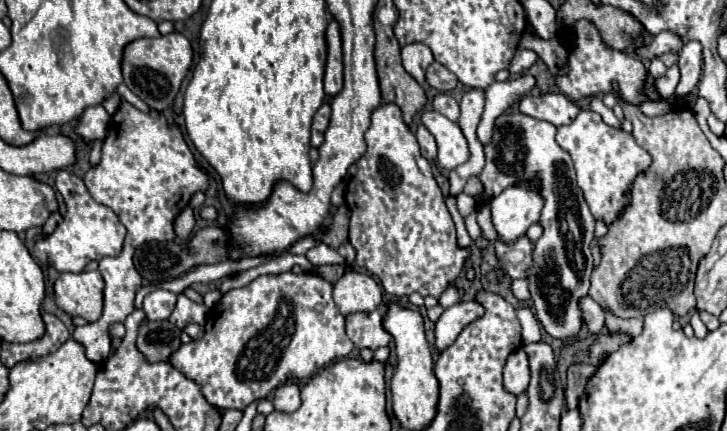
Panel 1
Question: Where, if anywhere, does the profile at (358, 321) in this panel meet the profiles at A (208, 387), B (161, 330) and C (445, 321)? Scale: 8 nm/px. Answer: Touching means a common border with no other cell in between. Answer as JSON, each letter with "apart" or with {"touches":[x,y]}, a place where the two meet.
{"A":{"touches":[347,334]},"B":"apart","C":"apart"}

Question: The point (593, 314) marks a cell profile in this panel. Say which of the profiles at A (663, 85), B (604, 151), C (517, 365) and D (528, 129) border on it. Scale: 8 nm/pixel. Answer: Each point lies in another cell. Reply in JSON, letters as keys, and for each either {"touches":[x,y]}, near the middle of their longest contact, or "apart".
{"A":"apart","B":"apart","C":"apart","D":{"touches":[580,311]}}

